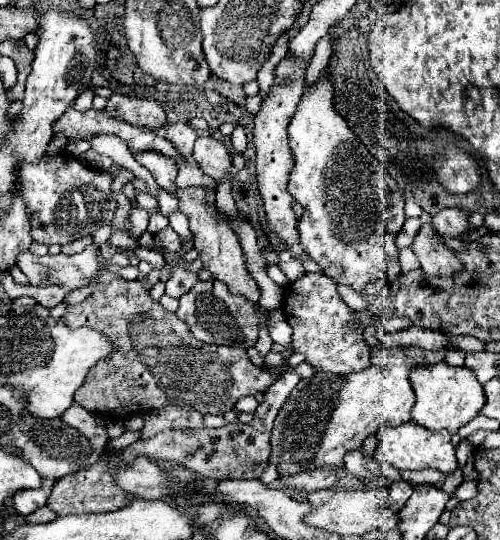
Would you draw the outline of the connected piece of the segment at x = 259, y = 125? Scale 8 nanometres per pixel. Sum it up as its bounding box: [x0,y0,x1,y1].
[254,56,308,256]

